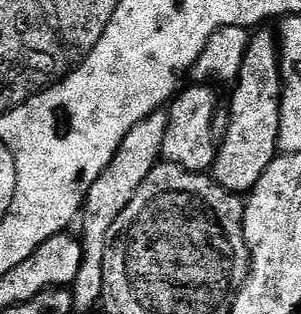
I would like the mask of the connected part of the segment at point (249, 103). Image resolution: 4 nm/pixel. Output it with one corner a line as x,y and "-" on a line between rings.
257,30
250,35
243,57
243,66
235,81
233,97
227,101
231,130
217,149
211,175
219,186
228,192
248,194
263,178
267,166
279,155
279,130
281,129
281,62
279,40
276,35

